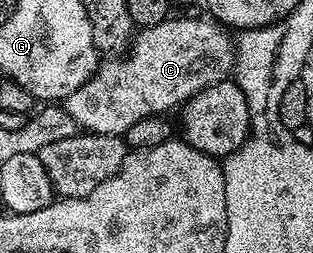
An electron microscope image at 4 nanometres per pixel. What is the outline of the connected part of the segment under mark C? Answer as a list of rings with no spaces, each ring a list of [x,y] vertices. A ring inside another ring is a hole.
[[[184,16],[181,20],[169,18],[141,27],[135,33],[127,53],[119,58],[105,59],[108,61],[105,64],[103,61],[96,73],[85,84],[78,86],[78,90],[74,90],[74,94],[70,94],[62,106],[84,132],[123,136],[130,130],[130,126],[134,126],[134,122],[147,116],[168,114],[172,107],[175,109],[183,105],[194,94],[206,90],[206,86],[229,79],[234,72],[236,53],[233,37],[228,37],[227,34],[229,35],[217,21],[211,18],[195,20],[192,16]]]

